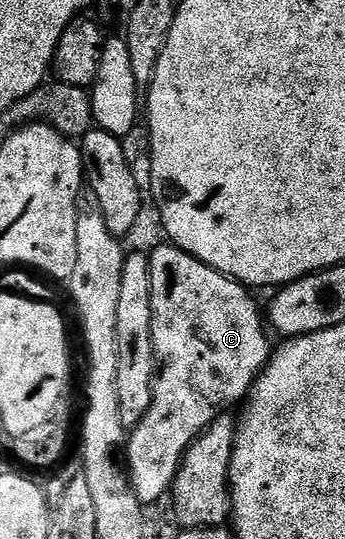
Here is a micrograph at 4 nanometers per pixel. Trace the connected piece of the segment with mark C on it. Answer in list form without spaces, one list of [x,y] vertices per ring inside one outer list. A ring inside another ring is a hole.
[[[163,242],[155,252],[149,253],[152,278],[152,338],[157,372],[154,397],[148,414],[129,433],[124,456],[128,461],[128,475],[134,492],[143,505],[154,504],[169,493],[182,459],[191,444],[205,432],[206,427],[220,415],[229,413],[230,407],[241,405],[249,396],[262,367],[270,361],[272,343],[266,337],[264,312],[258,309],[247,285],[230,279],[215,268],[209,268],[182,248]]]

